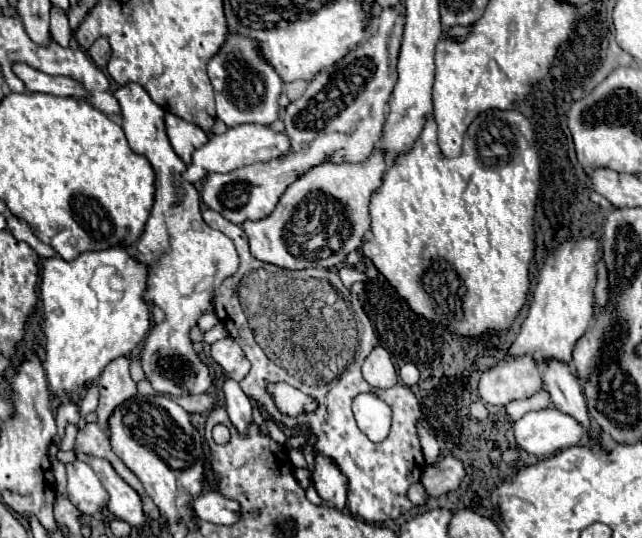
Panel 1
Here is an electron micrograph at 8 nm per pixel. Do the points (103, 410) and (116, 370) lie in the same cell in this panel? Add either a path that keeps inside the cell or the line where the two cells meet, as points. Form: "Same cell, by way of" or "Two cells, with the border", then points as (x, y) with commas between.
Same cell, by way of (104, 409)

